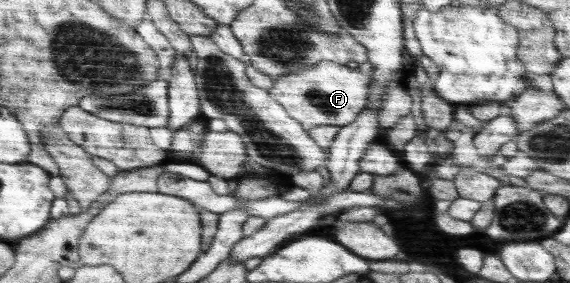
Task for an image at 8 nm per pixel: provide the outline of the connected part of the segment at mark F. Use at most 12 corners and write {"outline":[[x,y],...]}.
{"outline":[[324,61],[268,93],[308,132],[368,107],[372,76]]}

